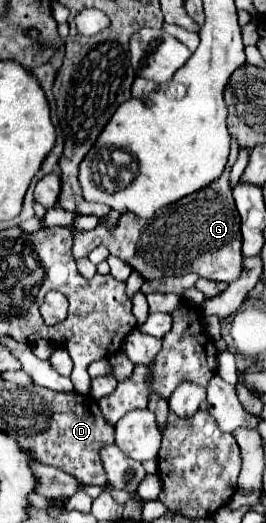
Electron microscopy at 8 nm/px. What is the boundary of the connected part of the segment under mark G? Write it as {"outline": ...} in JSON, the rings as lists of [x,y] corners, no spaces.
{"outline":[[[235,154],[229,158],[219,180],[209,186],[173,202],[171,206],[161,208],[153,218],[143,220],[133,214],[121,214],[115,228],[107,230],[105,220],[99,222],[97,228],[89,231],[78,231],[72,226],[77,214],[62,208],[51,208],[43,218],[29,218],[19,228],[25,232],[35,232],[39,228],[65,226],[73,232],[72,254],[75,260],[87,257],[93,248],[107,246],[109,252],[123,262],[127,262],[133,270],[137,270],[145,280],[157,280],[167,274],[187,274],[195,272],[201,278],[217,280],[217,282],[233,282],[241,274],[241,230],[239,230],[239,212],[235,210],[235,202],[229,186],[229,170],[235,162]]]}

